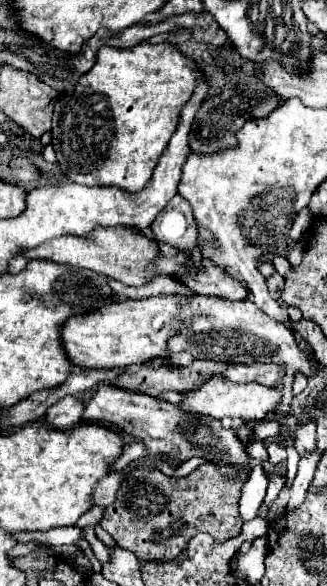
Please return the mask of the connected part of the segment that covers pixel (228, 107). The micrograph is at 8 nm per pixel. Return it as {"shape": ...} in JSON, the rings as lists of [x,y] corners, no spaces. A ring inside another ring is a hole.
{"shape":[[[188,42],[186,46],[188,46],[188,54],[196,56],[196,60],[202,64],[204,74],[210,78],[208,96],[200,112],[196,114],[196,120],[190,130],[192,152],[212,154],[234,146],[234,134],[246,122],[246,114],[252,114],[252,118],[266,118],[266,114],[270,114],[274,108],[282,104],[280,98],[270,96],[270,92],[258,80],[258,74],[254,74],[254,64],[238,56],[238,50],[234,50],[232,44],[228,44],[226,48],[224,46],[216,48],[198,42]]]}

